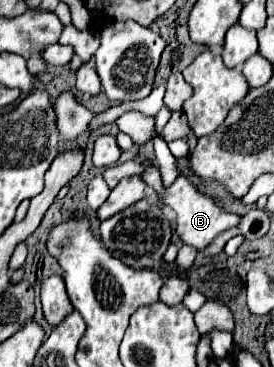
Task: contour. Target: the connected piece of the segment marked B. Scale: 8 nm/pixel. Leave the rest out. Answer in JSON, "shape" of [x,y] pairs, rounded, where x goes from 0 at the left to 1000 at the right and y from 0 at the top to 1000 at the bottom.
{"shape":[[[533,447],[518,488],[540,507],[544,499],[555,501],[577,537],[599,548],[606,561],[620,561],[642,575],[642,586],[650,586],[650,619],[642,619],[650,646],[657,646],[672,662],[708,668],[708,673],[730,678],[730,684],[737,684],[745,673],[759,673],[803,635],[832,629],[839,619],[861,619],[861,613],[876,608],[876,597],[883,597],[876,586],[818,580],[810,569],[796,569],[788,553],[781,553],[752,526],[737,526],[737,520],[693,493],[686,477],[657,477],[657,482],[642,488],[642,499],[599,520],[577,460],[558,450]]]}

